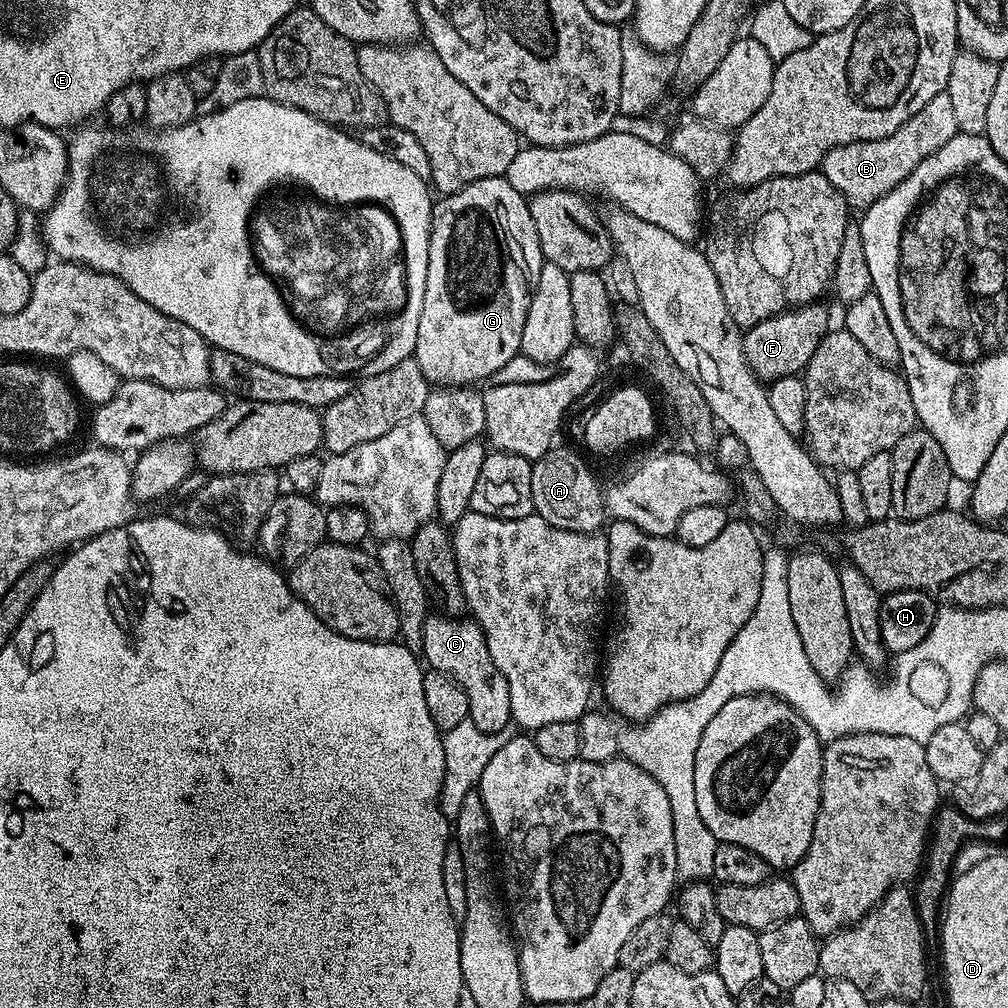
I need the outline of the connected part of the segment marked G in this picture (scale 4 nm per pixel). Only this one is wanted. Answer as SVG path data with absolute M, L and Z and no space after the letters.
M504 176L494 178L482 178L478 182L470 182L457 192L449 192L441 195L435 201L432 209L432 233L428 243L428 265L426 266L426 294L422 294L422 310L418 314L418 338L416 339L416 351L414 359L418 366L422 366L422 374L432 386L472 386L479 382L487 381L506 362L513 360L515 356L521 355L520 343L522 342L522 326L526 326L526 314L530 310L532 301L532 289L546 263L542 254L542 246L538 242L538 230L534 230L534 218L530 218L528 200Z

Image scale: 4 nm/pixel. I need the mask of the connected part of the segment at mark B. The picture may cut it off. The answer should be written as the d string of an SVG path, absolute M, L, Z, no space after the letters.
M945 90L934 94L910 122L902 122L894 134L877 140L859 140L849 144L840 144L824 156L822 171L824 177L838 190L853 209L863 210L870 207L878 198L890 194L898 182L910 178L914 170L930 154L934 154L950 138L960 132L957 120L954 118L954 109L950 102L950 94Z

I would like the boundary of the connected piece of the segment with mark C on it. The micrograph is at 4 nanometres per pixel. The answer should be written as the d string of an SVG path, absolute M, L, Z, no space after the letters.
M429 614L425 618L422 640L423 663L433 672L441 672L454 678L454 682L458 682L458 686L466 690L468 719L474 722L474 726L478 726L478 730L500 732L513 723L510 710L510 686L506 686L506 678L502 678L502 670L494 666L494 658L490 658L486 638L475 620Z

